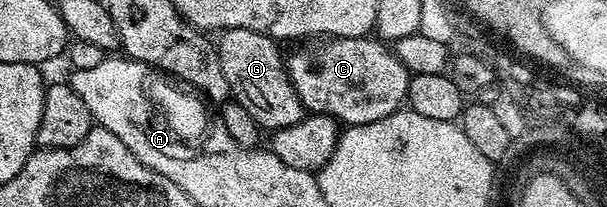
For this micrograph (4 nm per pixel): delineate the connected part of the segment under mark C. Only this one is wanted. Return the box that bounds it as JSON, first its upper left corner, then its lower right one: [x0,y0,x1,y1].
[284,38,410,127]

